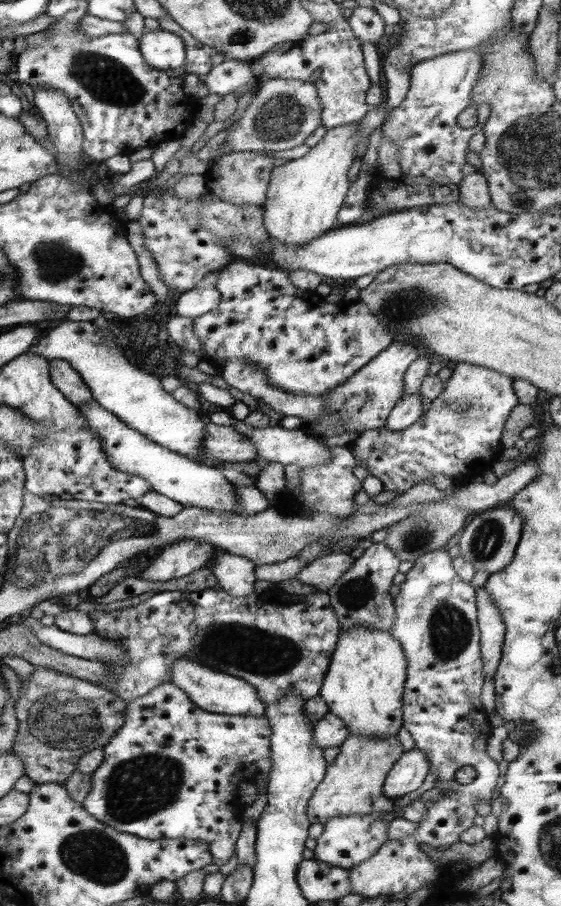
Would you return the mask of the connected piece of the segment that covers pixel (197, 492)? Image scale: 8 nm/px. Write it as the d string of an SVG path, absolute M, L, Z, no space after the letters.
M94 400L77 408L81 416L86 419L90 431L102 439L102 449L106 451L108 461L116 469L146 479L157 494L171 498L184 507L192 505L220 512L236 512L238 509L234 484L222 474L219 467L202 464L148 440L143 434L128 428L120 418L105 410Z

